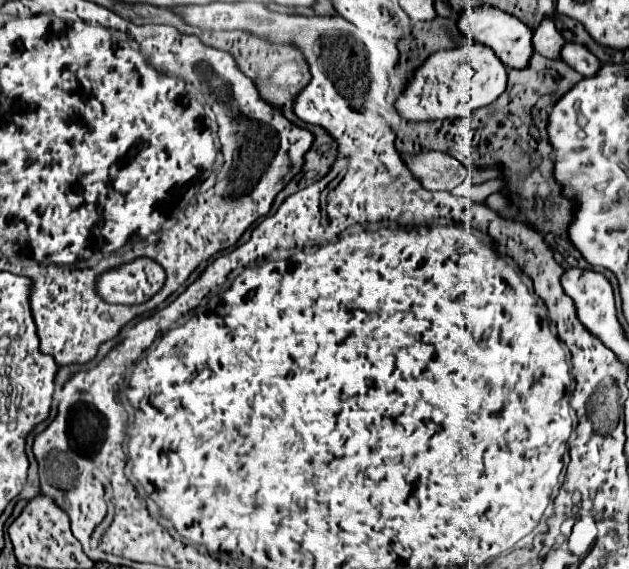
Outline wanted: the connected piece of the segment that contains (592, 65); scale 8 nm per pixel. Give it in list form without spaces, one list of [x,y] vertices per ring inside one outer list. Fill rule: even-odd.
[[[570,42],[562,48],[562,60],[568,62],[568,66],[572,66],[574,70],[578,70],[578,74],[582,74],[584,78],[590,78],[602,66],[602,62],[582,44],[570,44]]]

